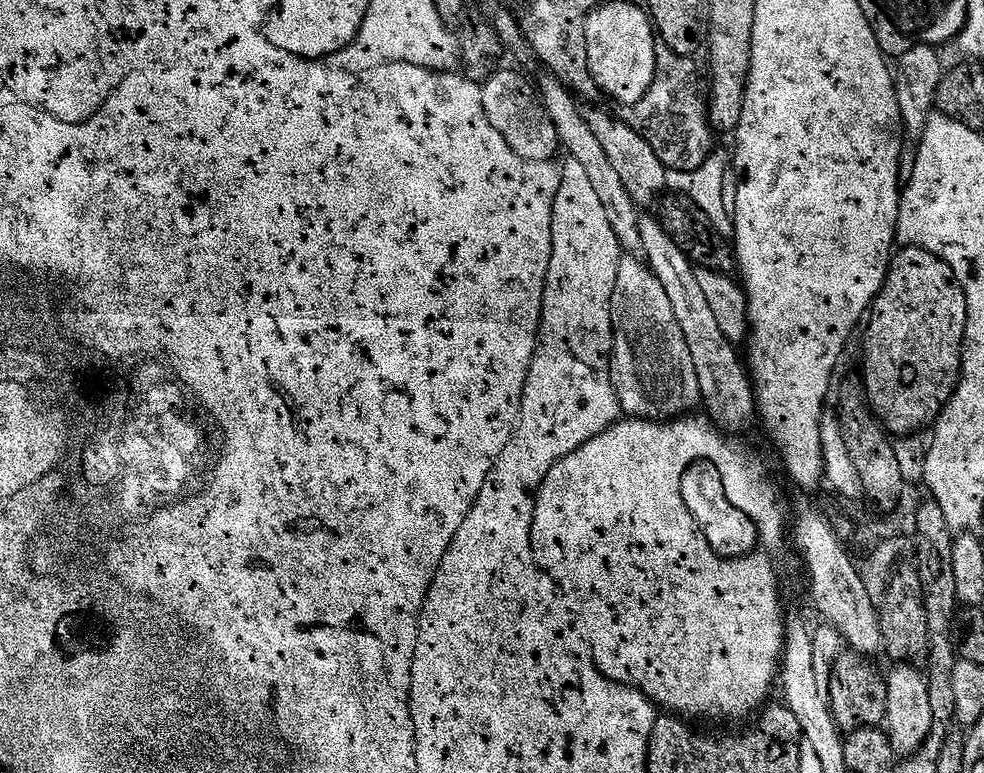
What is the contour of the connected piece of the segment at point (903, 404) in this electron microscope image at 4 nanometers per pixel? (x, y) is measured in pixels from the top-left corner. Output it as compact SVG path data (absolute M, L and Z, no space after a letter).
M901 247L892 257L888 277L876 295L870 312L876 317L867 321L868 329L864 332L862 375L872 411L893 437L908 436L919 428L927 429L935 425L940 411L948 405L960 381L960 362L964 359L964 331L968 311L964 290L956 281L952 268L941 256L934 255L927 248Z

